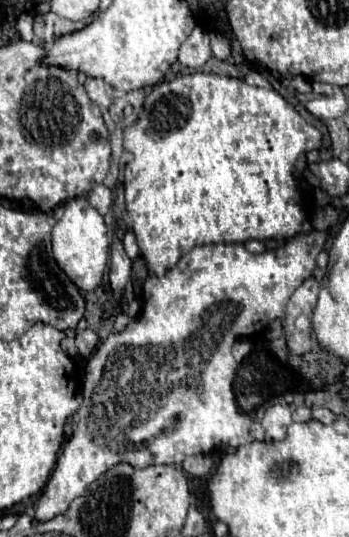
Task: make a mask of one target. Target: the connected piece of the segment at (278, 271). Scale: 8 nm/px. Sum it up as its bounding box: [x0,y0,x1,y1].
[35,231,325,521]

